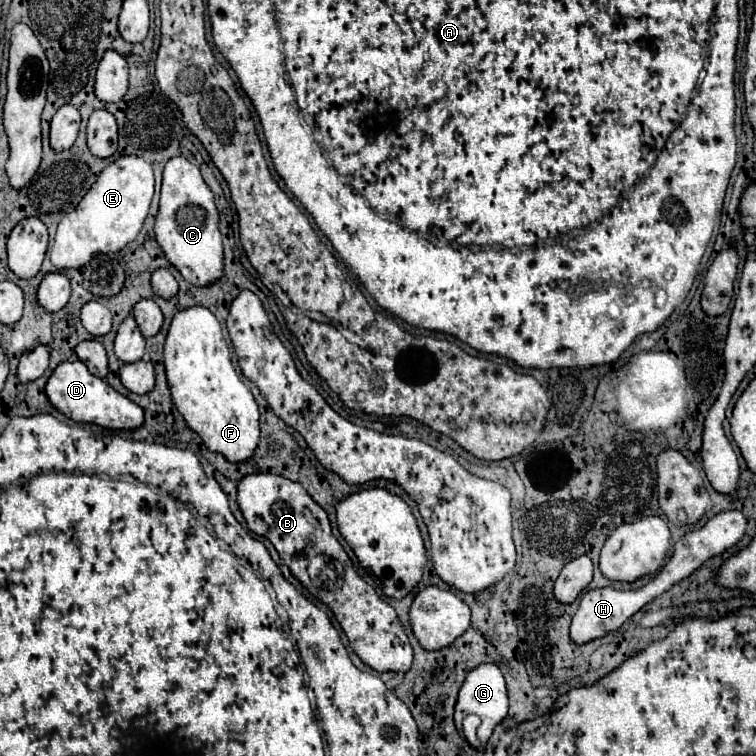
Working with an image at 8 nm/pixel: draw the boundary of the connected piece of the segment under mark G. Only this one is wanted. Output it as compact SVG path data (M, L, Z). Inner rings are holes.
M482 663L476 669L472 669L458 691L458 701L456 701L456 711L454 711L454 721L456 721L458 731L462 731L462 719L466 715L478 715L482 721L478 727L478 739L486 745L494 727L506 717L506 713L508 713L508 693L506 693L504 675L500 673L500 669L494 663Z

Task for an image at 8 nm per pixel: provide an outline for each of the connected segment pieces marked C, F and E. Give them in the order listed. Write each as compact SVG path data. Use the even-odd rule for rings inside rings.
M170 159L164 167L164 181L160 191L160 209L156 215L156 241L166 259L180 271L180 275L196 285L206 287L222 275L222 237L218 229L220 217L214 205L214 195L204 183L200 169L188 159Z
M190 307L174 315L164 343L164 365L172 401L186 419L186 423L190 425L190 429L202 437L206 449L224 455L226 461L230 463L248 461L256 453L260 441L260 411L252 391L242 383L242 379L236 375L232 367L230 351L224 341L218 319L206 307Z
M120 157L110 163L94 181L90 191L78 203L78 207L64 215L58 225L50 261L58 269L82 267L96 253L116 253L126 247L142 229L154 195L152 165L140 157Z

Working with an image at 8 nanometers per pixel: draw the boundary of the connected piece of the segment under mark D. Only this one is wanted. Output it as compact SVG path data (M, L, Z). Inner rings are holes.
M82 361L60 363L46 383L46 395L50 403L68 419L78 423L96 423L106 429L136 429L142 423L142 411L128 397L114 391L104 379L92 375Z

